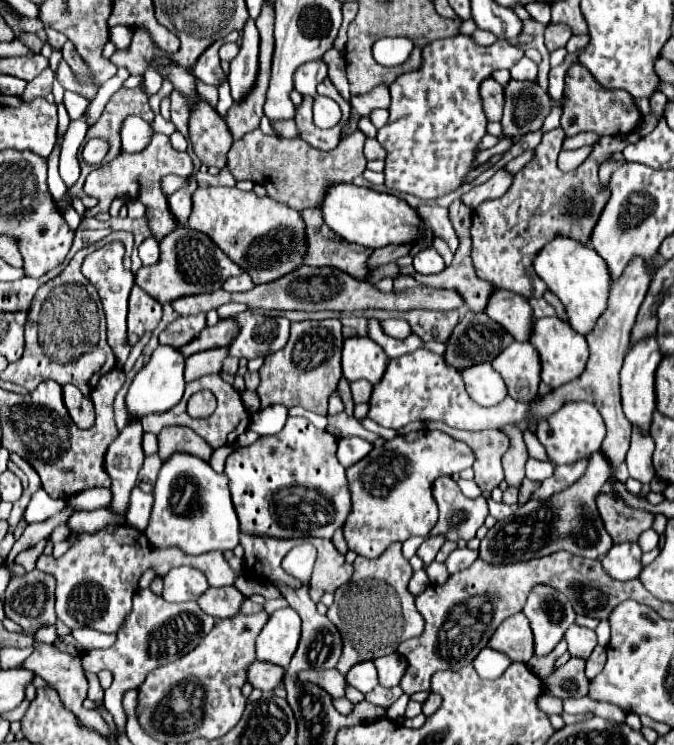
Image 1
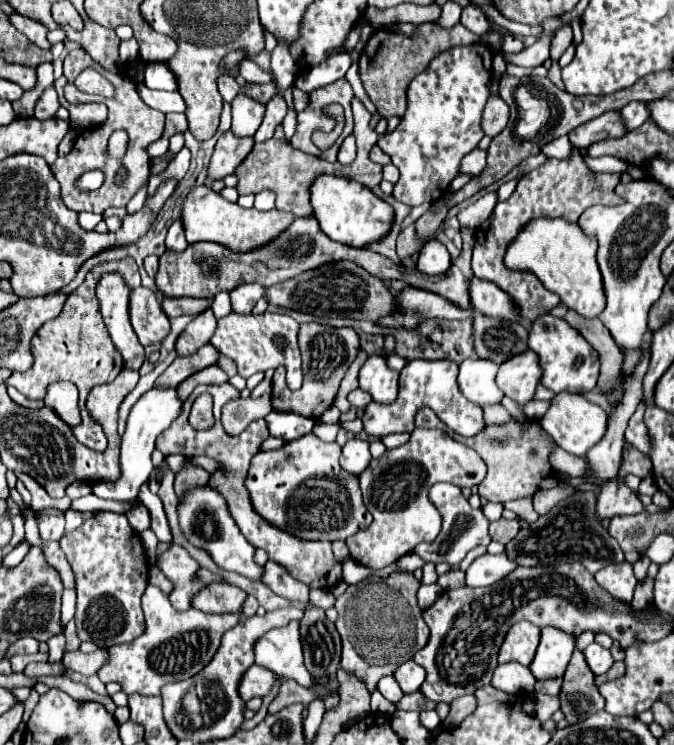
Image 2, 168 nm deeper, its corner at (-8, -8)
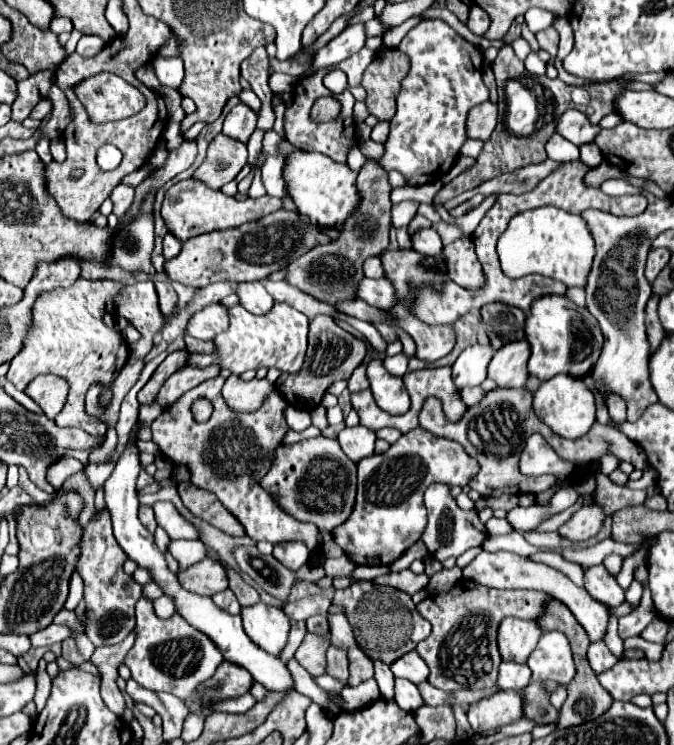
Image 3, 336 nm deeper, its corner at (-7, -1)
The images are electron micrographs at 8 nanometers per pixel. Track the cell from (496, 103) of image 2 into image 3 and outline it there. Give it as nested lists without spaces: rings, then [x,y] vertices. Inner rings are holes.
[[[492,101],[476,105],[468,113],[468,123],[466,123],[468,137],[482,139],[482,141],[488,139],[488,135],[492,135],[496,127],[496,121],[498,121],[498,107]]]

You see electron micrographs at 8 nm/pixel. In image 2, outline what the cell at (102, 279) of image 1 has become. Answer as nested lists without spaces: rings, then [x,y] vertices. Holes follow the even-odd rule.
[[[105,274],[97,286],[97,298],[113,344],[125,360],[125,368],[139,370],[145,362],[145,348],[129,322],[129,288],[117,274]]]

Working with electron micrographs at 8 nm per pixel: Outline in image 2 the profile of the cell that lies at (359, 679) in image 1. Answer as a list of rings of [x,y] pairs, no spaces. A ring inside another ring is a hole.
[[[385,676],[385,678],[381,678],[377,690],[381,690],[381,694],[383,694],[387,700],[395,702],[395,704],[403,698],[403,690],[399,688],[399,684],[397,684],[397,680],[395,680],[393,676]]]

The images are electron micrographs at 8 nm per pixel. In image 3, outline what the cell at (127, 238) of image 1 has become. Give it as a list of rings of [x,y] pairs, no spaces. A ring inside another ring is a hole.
[[[78,279],[68,289],[42,293],[32,309],[34,325],[24,339],[24,349],[10,361],[8,379],[16,389],[24,391],[40,373],[54,373],[70,383],[70,395],[62,413],[56,416],[60,427],[78,427],[90,435],[104,435],[106,425],[84,411],[84,395],[94,381],[110,383],[125,365],[129,350],[122,333],[116,331],[114,297],[124,289],[124,283],[112,279],[86,281]]]

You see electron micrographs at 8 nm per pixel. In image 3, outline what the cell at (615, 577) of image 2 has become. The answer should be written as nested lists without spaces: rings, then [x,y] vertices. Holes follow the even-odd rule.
[[[594,565],[584,571],[584,587],[596,601],[610,607],[624,603],[624,589],[612,575],[608,575],[608,571],[604,571],[604,565]]]

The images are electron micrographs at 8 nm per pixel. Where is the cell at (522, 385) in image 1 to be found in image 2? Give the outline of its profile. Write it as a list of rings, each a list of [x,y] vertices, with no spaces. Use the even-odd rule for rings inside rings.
[[[525,350],[523,354],[515,354],[499,366],[497,386],[505,396],[513,398],[519,406],[525,406],[533,398],[539,378],[539,358],[533,350]]]

